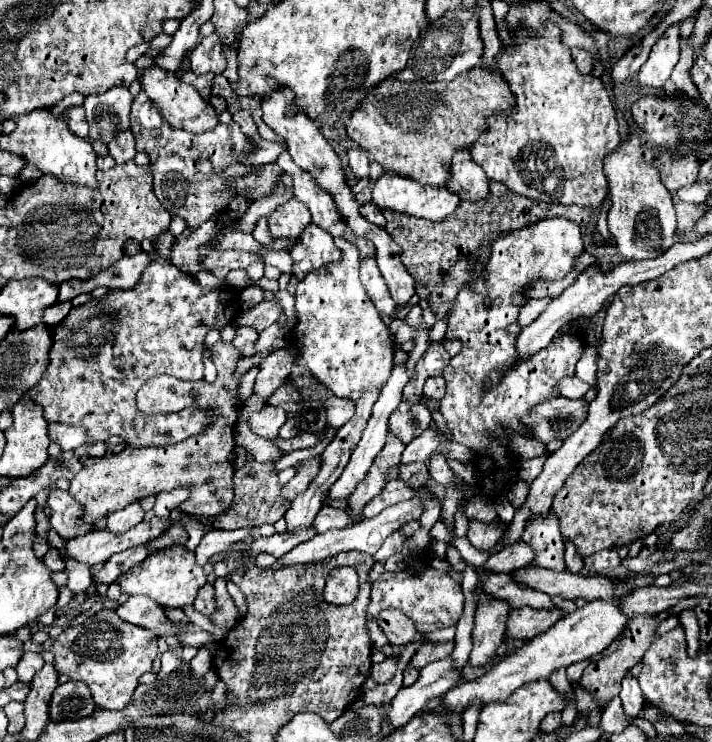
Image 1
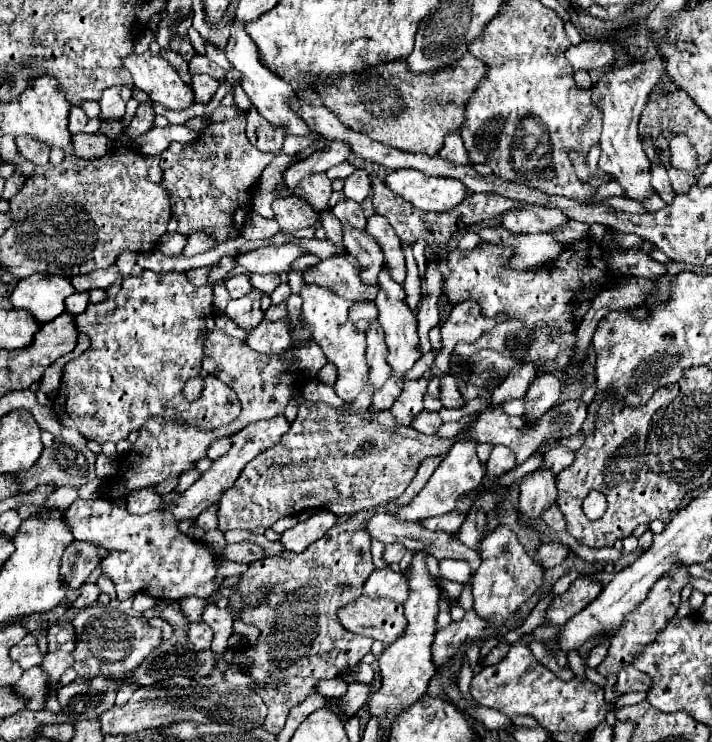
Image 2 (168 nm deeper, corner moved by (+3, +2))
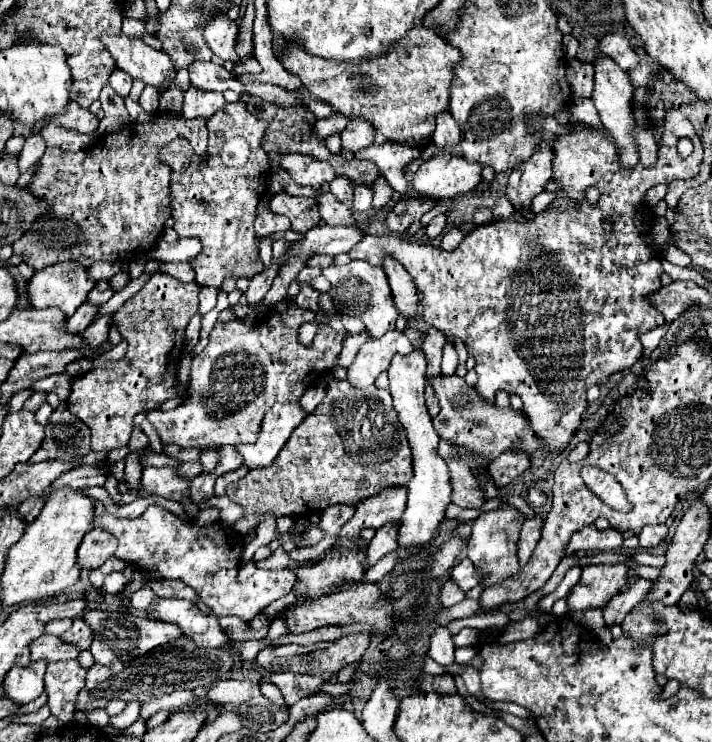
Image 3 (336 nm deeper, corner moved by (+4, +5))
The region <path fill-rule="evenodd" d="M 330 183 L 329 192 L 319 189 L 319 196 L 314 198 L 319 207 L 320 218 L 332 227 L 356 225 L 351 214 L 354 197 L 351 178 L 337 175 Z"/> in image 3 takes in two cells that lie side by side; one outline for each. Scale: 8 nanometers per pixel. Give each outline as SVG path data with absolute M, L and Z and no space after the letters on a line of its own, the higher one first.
M337 175L332 182L330 182L330 192L335 195L339 203L343 203L347 208L352 209L354 197L354 184L347 175Z
M319 189L319 196L315 197L317 207L319 207L320 218L323 219L327 225L336 227L344 225L356 225L351 212L352 209L347 208L343 203L335 198L332 192L323 192Z

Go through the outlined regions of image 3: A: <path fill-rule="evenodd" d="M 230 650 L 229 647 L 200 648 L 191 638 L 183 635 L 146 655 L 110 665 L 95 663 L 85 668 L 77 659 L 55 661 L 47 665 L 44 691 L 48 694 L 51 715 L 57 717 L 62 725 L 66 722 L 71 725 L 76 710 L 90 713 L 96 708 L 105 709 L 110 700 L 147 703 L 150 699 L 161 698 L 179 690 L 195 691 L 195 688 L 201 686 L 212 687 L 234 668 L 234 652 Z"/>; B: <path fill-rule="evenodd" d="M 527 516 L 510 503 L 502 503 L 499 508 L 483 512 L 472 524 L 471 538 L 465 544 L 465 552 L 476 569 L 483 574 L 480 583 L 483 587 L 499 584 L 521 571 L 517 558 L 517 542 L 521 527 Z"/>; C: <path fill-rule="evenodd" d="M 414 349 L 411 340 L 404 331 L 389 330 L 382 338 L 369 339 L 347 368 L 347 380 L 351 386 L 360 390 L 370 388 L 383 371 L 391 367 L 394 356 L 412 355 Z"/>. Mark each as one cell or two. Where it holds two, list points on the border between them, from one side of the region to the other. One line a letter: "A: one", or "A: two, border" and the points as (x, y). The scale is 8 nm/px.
A: two, border (89, 668), (86, 672), (85, 683), (75, 701), (76, 709)
B: one
C: one

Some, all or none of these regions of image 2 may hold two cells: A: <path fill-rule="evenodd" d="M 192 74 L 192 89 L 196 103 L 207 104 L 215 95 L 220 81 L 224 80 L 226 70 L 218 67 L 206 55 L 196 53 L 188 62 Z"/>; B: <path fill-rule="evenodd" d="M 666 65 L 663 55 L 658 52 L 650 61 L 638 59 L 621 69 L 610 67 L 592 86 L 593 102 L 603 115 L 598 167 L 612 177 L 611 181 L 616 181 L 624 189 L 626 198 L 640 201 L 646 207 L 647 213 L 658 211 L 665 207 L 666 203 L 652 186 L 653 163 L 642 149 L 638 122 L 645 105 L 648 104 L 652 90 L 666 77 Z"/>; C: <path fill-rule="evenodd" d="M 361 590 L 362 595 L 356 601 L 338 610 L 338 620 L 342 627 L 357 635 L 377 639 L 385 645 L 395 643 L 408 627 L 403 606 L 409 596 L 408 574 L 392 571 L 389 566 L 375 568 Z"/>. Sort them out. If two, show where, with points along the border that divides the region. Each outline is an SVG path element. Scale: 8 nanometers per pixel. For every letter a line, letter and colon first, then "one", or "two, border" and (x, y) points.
A: two, border (192, 74), (207, 73), (219, 82)
B: one
C: two, border (362, 595), (384, 597), (396, 600), (402, 604)

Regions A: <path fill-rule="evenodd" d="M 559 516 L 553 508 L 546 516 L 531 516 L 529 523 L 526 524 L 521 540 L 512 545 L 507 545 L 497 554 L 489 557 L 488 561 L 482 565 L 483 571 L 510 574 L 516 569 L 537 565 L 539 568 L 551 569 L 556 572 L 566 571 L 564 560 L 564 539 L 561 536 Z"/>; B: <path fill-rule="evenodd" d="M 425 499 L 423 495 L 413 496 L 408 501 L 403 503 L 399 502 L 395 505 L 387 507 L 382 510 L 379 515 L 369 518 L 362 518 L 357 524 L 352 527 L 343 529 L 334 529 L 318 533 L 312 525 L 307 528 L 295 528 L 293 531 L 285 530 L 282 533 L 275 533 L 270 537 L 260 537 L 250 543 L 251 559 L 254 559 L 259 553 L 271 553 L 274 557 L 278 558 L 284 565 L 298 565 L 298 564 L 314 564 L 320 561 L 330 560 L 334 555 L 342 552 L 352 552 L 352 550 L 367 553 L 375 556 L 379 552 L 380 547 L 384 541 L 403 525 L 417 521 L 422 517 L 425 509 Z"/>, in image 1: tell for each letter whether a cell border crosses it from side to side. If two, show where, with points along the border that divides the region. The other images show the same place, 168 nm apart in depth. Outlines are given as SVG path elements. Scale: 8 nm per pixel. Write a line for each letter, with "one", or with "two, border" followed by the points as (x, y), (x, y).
A: two, border (521, 540), (534, 551), (535, 557), (532, 563)
B: two, border (318, 534), (295, 545), (278, 558)

